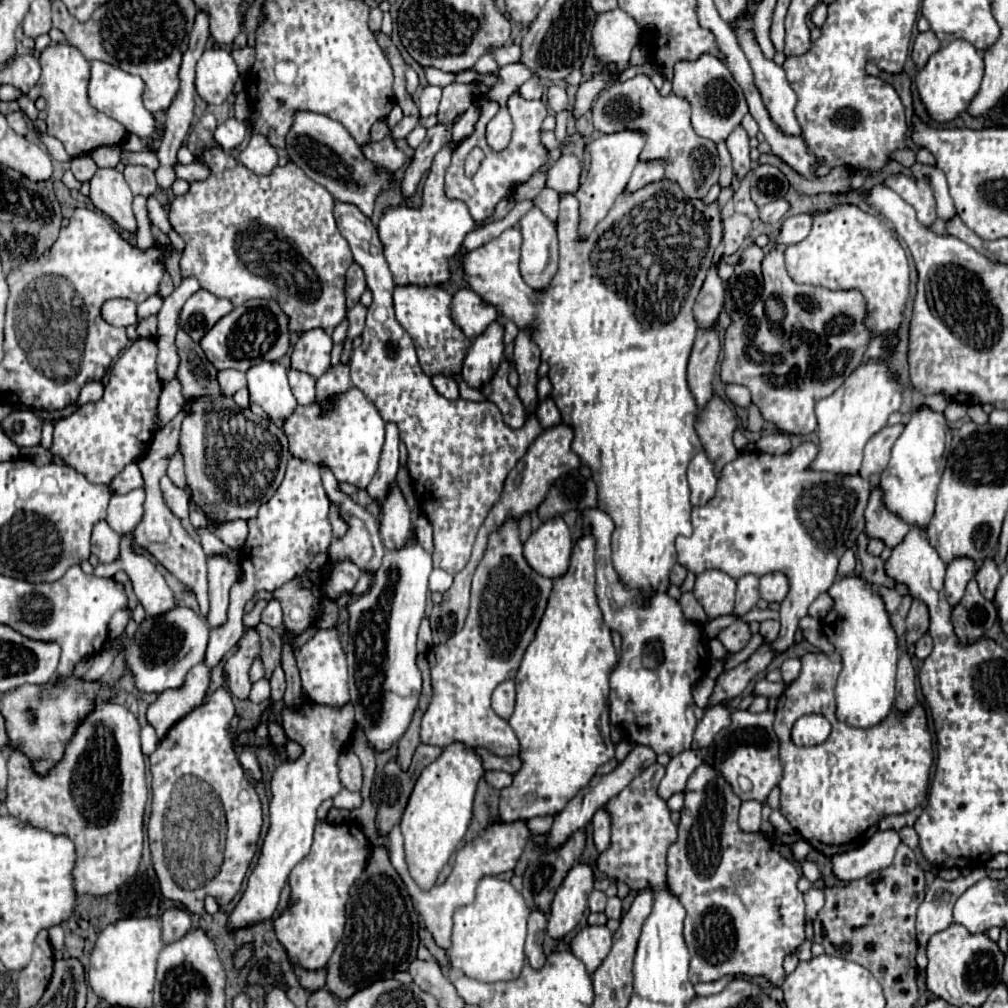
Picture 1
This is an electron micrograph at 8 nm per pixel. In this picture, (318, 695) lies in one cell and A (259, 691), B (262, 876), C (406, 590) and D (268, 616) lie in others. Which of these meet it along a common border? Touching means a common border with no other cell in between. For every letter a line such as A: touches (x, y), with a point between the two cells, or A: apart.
A: apart
B: touches (328, 705)
C: touches (347, 668)
D: apart

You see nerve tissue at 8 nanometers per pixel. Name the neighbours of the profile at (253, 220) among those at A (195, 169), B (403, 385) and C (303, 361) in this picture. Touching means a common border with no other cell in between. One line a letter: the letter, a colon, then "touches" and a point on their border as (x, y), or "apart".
A: touches (208, 168)
B: touches (342, 234)
C: touches (318, 328)

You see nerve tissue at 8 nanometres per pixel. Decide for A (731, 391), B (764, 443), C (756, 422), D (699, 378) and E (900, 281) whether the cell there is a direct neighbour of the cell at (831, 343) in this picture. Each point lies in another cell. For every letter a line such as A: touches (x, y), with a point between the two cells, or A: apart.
A: touches (742, 386)
B: touches (784, 432)
C: touches (760, 411)
D: touches (721, 355)
E: touches (821, 286)

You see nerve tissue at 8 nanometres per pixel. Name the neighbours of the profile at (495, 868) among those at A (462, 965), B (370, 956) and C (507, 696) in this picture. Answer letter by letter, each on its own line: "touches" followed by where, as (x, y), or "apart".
A: touches (465, 906)
B: touches (404, 884)
C: apart

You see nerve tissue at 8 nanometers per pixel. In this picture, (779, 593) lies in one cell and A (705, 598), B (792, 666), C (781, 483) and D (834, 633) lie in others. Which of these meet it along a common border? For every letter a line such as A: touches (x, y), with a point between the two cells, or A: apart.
A: apart
B: apart
C: touches (787, 579)
D: apart

